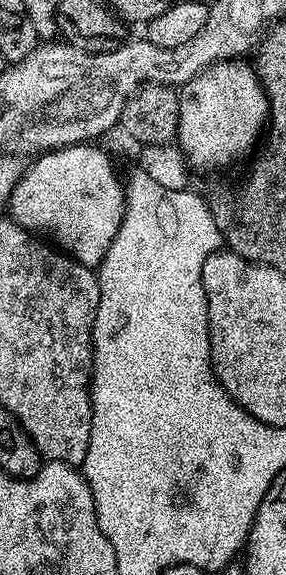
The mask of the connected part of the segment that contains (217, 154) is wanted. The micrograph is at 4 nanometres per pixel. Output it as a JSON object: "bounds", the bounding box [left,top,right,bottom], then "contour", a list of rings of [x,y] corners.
{"bounds":[176,60,270,171],"contour":[[[246,60],[212,64],[197,74],[187,86],[181,87],[178,98],[176,145],[191,171],[222,170],[237,158],[245,159],[259,145],[268,125],[270,105],[266,90],[253,65]]]}

